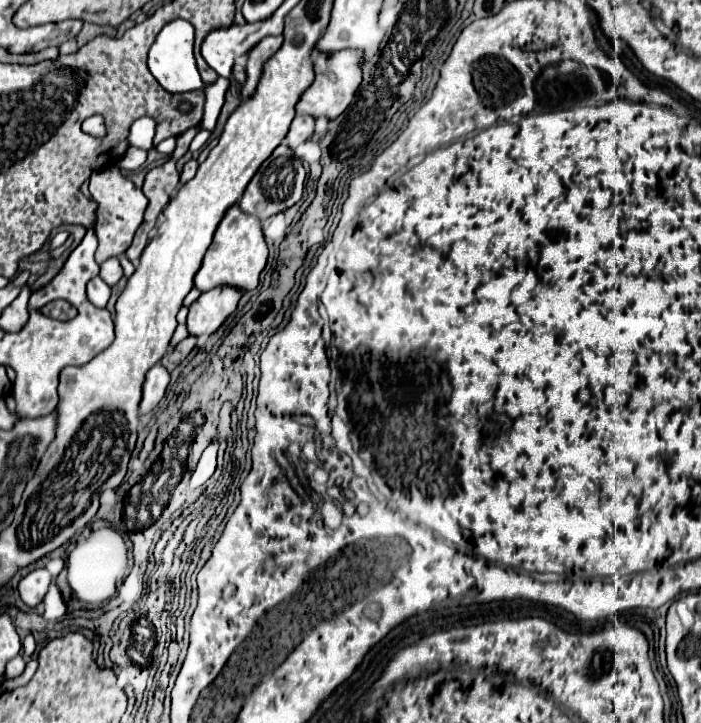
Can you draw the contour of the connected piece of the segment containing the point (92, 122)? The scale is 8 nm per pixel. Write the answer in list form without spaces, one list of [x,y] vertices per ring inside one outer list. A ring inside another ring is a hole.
[[[93,115],[85,119],[81,128],[85,133],[95,137],[104,137],[106,135],[104,120],[100,115]]]

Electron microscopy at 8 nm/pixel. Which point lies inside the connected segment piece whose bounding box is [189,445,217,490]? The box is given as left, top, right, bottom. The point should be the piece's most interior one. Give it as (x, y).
(206, 466)

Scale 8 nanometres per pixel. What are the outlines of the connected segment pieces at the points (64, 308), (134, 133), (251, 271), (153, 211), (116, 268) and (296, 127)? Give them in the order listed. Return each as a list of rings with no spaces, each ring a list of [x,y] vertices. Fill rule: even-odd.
[[[59,299],[59,301],[51,301],[49,305],[43,305],[41,313],[47,315],[47,317],[51,317],[51,319],[67,321],[67,319],[73,319],[77,315],[77,309],[73,305],[69,305],[67,301]]]
[[[141,117],[137,121],[133,121],[133,125],[129,127],[129,145],[133,147],[141,147],[145,151],[149,151],[153,147],[153,135],[155,135],[155,121],[151,117]]]
[[[235,203],[219,223],[213,243],[203,257],[203,265],[195,275],[195,287],[199,291],[209,291],[215,285],[235,285],[243,291],[251,291],[259,283],[259,273],[267,263],[267,243],[261,231],[261,221],[243,213]]]
[[[197,127],[188,129],[185,133],[177,137],[176,148],[167,163],[163,163],[161,167],[157,169],[151,169],[145,177],[145,183],[143,183],[143,193],[145,197],[149,199],[149,207],[145,211],[145,219],[143,223],[139,225],[137,233],[135,233],[135,239],[133,239],[133,245],[125,251],[125,255],[129,257],[129,261],[137,263],[137,259],[141,257],[143,249],[147,247],[149,243],[149,233],[151,229],[155,227],[155,221],[159,217],[159,213],[163,211],[163,207],[169,203],[171,195],[175,193],[175,187],[179,183],[179,173],[177,173],[176,162],[189,150],[189,146],[194,136],[197,134]]]
[[[113,257],[113,259],[109,259],[107,263],[103,263],[99,277],[101,277],[107,285],[115,285],[115,283],[123,277],[123,269],[121,269],[121,265],[119,265],[119,259]]]
[[[297,115],[291,123],[287,137],[285,137],[285,143],[291,149],[295,149],[299,143],[307,141],[313,135],[313,131],[315,131],[315,119],[311,115]]]

